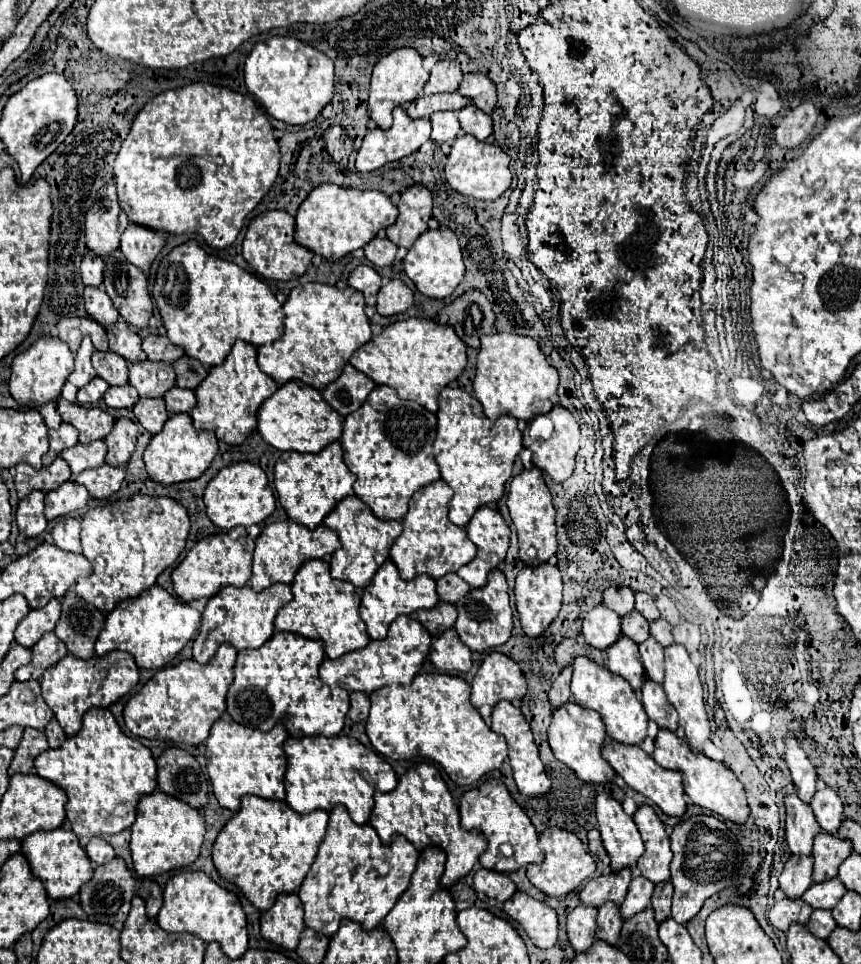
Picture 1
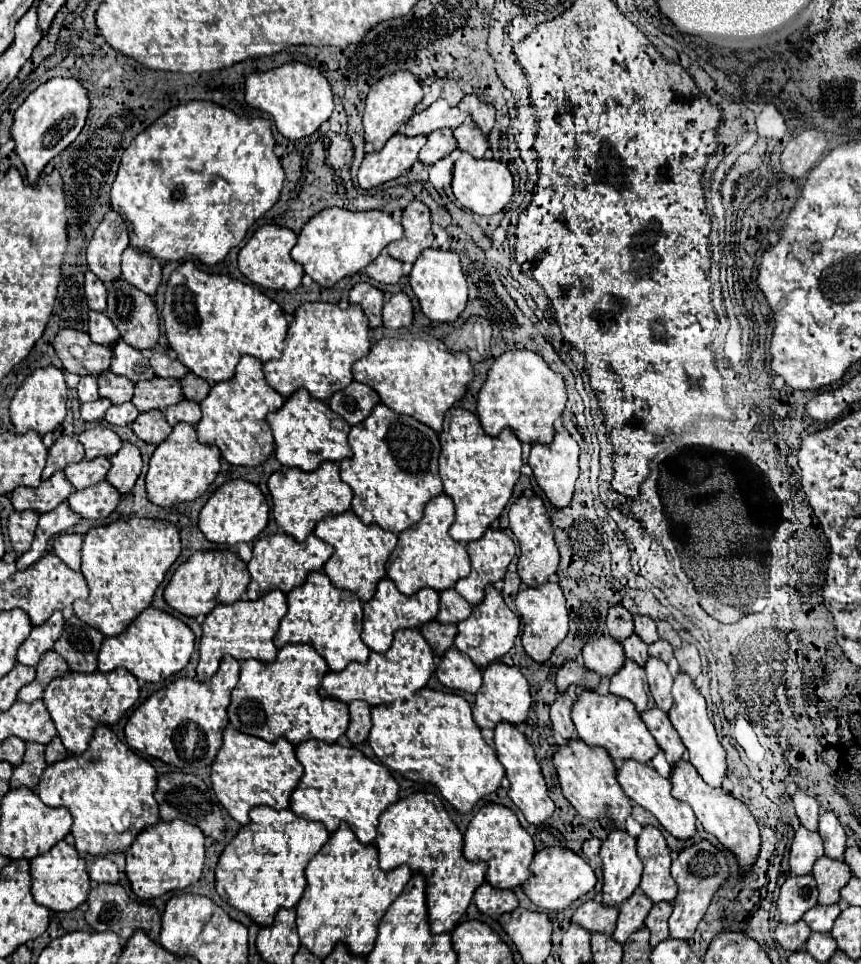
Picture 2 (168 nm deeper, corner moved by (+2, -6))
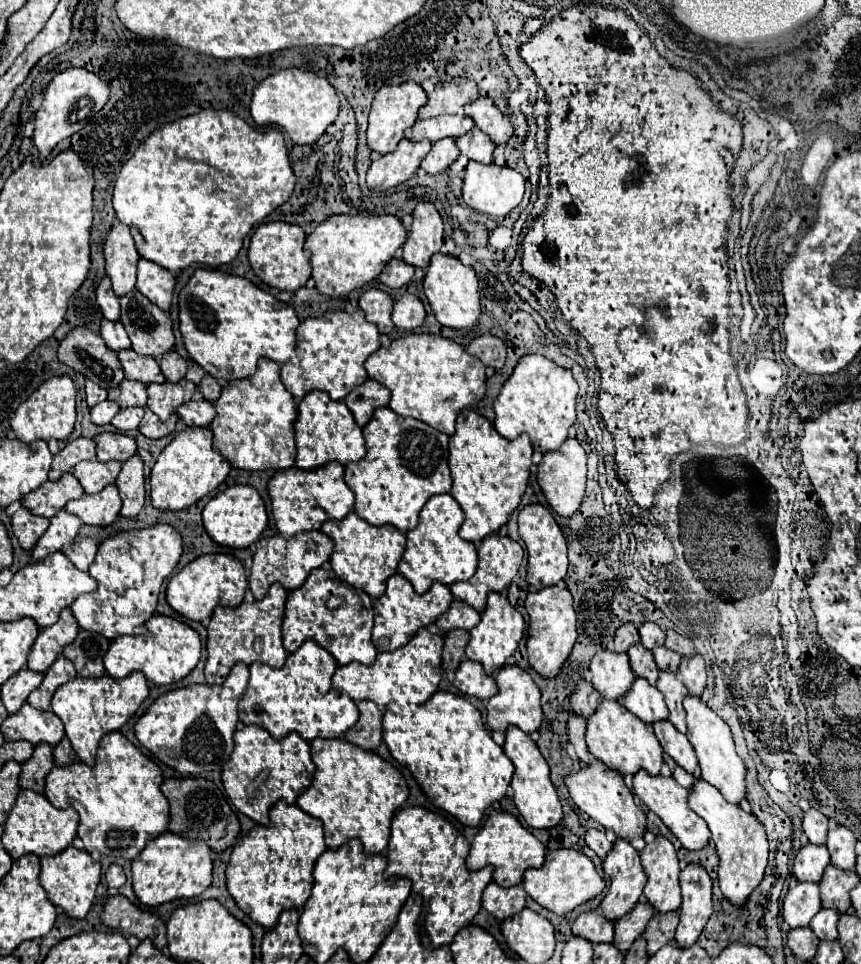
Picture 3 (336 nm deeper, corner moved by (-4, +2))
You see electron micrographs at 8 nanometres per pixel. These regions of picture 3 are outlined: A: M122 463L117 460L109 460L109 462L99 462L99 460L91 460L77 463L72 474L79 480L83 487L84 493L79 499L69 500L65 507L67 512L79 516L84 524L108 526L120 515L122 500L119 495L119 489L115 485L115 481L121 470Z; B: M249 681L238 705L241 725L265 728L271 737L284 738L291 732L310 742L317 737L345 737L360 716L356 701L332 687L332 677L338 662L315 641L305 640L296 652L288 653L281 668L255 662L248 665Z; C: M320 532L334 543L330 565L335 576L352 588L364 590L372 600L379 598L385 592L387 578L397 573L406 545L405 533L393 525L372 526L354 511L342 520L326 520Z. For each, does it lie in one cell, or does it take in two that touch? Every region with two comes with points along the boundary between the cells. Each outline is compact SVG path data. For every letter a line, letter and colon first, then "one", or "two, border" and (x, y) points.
A: two, border (114, 483), (108, 483), (94, 493), (84, 493)
B: one
C: one

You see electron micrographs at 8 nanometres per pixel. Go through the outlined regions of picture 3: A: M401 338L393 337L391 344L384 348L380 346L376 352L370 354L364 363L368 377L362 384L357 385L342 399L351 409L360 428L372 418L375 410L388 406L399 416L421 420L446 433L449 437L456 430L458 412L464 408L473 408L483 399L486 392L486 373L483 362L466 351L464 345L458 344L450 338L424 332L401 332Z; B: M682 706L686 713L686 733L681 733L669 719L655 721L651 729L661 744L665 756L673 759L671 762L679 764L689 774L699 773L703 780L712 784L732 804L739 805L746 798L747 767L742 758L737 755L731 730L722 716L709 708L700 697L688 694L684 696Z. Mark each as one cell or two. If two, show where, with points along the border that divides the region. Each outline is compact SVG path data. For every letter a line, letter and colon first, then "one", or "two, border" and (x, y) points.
A: two, border (368, 377), (378, 381), (387, 389), (390, 394), (388, 405)
B: two, border (686, 733), (685, 735), (694, 749), (698, 772)

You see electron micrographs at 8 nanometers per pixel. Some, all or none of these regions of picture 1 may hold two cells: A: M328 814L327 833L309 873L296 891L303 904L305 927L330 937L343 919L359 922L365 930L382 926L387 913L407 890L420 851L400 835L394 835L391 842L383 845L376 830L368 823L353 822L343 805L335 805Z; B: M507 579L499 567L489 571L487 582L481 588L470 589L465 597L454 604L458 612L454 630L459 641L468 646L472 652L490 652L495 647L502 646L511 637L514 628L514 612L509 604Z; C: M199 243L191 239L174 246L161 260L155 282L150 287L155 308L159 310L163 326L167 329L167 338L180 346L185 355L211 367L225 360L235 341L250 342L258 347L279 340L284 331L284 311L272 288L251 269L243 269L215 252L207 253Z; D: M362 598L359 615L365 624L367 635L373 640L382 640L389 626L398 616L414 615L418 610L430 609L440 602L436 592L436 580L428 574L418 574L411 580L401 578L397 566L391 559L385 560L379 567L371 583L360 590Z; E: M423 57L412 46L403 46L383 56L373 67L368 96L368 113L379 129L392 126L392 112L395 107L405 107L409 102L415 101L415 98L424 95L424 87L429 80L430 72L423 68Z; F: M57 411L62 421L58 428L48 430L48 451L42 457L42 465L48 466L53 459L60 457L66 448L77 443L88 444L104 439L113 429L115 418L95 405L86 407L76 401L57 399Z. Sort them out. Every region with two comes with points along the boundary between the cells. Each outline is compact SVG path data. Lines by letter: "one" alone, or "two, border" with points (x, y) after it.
A: one
B: one
C: one
D: one
E: one
F: two, border (62, 421), (68, 421), (76, 429), (78, 442)

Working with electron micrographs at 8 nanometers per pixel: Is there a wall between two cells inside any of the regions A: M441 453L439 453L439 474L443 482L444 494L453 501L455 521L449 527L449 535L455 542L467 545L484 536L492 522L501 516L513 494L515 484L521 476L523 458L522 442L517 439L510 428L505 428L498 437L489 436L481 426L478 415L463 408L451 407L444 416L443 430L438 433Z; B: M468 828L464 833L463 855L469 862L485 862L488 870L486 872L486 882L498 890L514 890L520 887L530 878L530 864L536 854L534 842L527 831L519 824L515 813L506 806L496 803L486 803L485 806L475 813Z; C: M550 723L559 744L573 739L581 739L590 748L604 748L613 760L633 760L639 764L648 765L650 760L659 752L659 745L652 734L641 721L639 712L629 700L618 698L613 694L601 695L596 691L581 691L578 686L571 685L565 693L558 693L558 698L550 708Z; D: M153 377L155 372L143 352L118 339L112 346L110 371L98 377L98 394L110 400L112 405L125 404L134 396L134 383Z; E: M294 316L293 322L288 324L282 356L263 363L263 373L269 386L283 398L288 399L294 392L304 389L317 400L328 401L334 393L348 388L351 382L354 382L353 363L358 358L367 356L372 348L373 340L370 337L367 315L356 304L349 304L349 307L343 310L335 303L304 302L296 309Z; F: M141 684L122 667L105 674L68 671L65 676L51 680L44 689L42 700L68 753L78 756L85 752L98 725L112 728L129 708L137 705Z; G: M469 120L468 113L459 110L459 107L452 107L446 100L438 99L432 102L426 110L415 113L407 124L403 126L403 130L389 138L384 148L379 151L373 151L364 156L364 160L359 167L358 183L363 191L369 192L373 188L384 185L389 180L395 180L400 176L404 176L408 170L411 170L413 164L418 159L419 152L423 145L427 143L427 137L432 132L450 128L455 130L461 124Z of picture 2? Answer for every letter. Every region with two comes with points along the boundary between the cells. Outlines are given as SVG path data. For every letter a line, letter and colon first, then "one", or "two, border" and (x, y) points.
A: one
B: one
C: two, border (581, 691), (571, 709), (571, 718), (578, 738)
D: two, border (109, 371), (123, 375), (134, 382)
E: one
F: one
G: two, border (402, 130), (405, 135), (424, 135), (426, 137)

